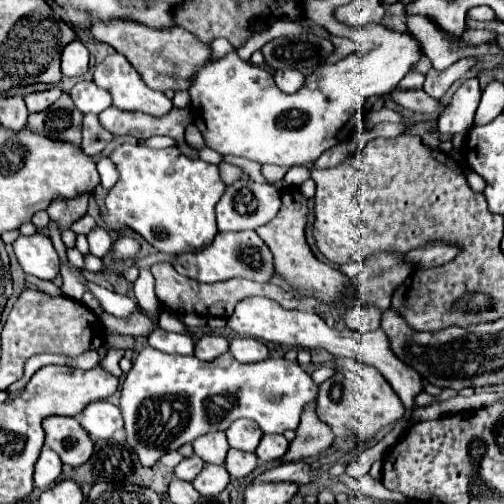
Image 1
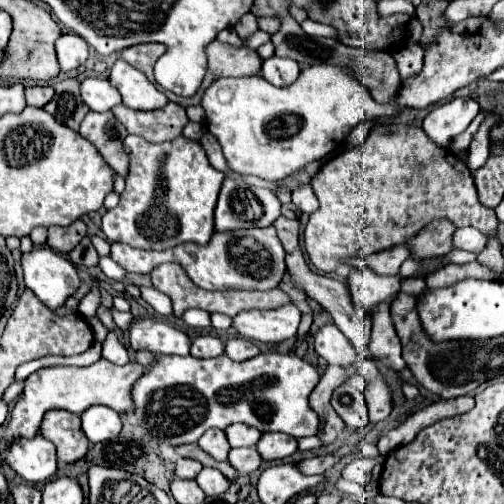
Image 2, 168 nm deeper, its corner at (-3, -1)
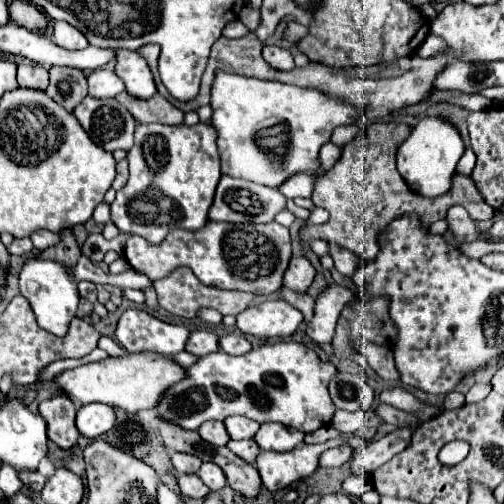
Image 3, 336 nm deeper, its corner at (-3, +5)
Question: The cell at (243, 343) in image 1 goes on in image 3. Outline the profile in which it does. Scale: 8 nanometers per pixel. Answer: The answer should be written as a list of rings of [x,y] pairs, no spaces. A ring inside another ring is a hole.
[[[233,332],[219,338],[219,346],[225,354],[233,354],[233,356],[247,354],[251,350],[251,342],[247,338],[243,338],[241,334],[233,334]]]

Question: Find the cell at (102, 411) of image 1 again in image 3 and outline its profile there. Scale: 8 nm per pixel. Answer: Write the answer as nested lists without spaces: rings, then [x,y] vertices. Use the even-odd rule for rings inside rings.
[[[93,402],[77,410],[77,428],[87,438],[97,438],[115,426],[115,412],[111,406]]]

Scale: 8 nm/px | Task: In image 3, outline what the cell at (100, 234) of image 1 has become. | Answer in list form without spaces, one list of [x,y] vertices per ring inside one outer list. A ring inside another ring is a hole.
[[[209,220],[201,230],[169,232],[161,244],[147,244],[141,236],[131,236],[123,250],[127,262],[151,280],[165,278],[173,268],[187,266],[207,286],[223,290],[243,290],[257,296],[267,296],[283,286],[283,274],[291,260],[289,228],[269,224],[229,224]]]

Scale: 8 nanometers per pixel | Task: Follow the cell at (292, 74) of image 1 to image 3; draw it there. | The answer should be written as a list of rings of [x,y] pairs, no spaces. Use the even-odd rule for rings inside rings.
[[[263,46],[263,58],[269,66],[277,68],[277,70],[293,70],[293,56],[287,48],[281,46]]]

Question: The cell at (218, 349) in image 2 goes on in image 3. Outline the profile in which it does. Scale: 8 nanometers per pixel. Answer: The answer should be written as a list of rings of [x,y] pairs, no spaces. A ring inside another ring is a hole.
[[[195,330],[189,340],[187,340],[187,352],[195,354],[195,356],[207,356],[207,354],[213,354],[219,350],[219,342],[217,342],[217,336],[213,332],[207,332],[207,330]]]

